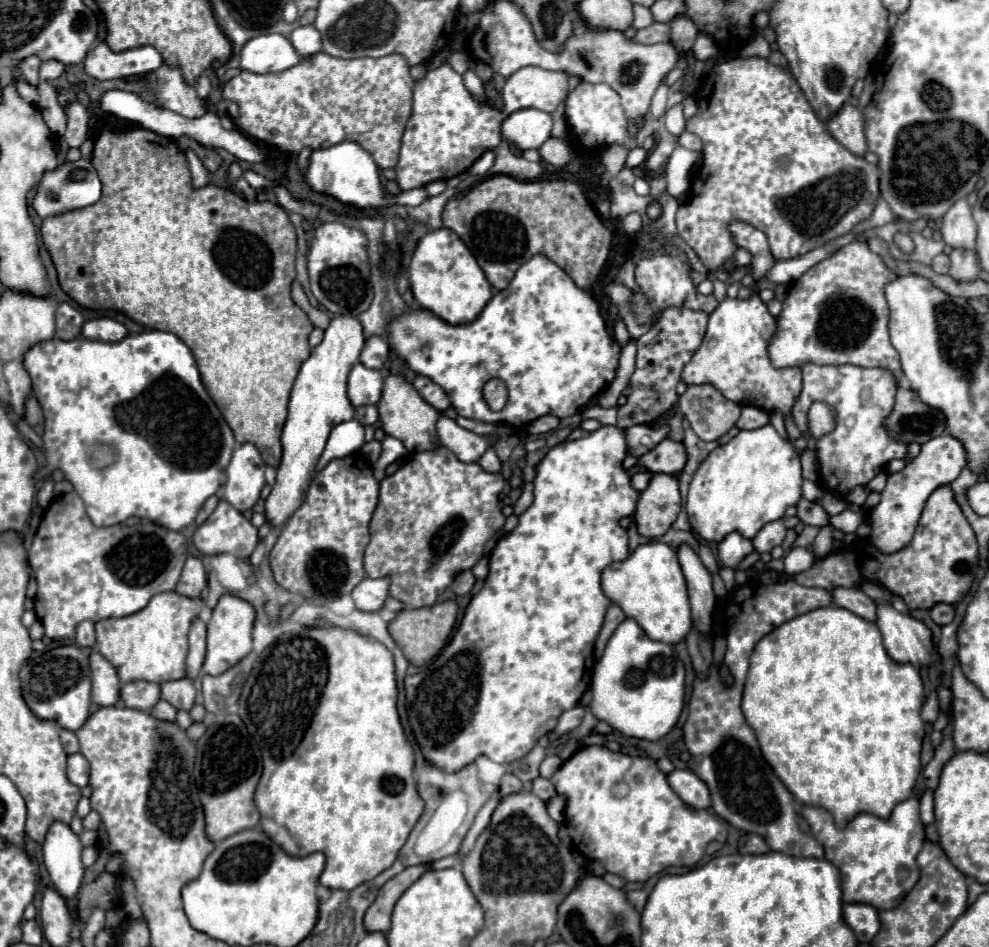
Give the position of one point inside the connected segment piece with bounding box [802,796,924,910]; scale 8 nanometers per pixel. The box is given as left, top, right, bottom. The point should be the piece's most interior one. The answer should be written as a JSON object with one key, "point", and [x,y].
{"point":[870,852]}

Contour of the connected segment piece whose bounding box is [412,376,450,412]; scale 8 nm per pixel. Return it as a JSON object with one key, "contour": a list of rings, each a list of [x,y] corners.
{"contour":[[[416,376],[414,378],[414,382],[412,382],[412,386],[420,392],[420,396],[428,402],[428,404],[432,404],[436,410],[446,410],[448,406],[450,406],[450,400],[448,400],[448,396],[446,396],[446,392],[438,386],[438,384],[434,384],[432,380],[428,380],[428,378],[424,378],[424,376]]]}

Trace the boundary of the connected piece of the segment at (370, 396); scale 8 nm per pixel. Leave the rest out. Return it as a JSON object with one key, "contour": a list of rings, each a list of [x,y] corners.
{"contour":[[[358,362],[348,376],[348,398],[354,404],[354,408],[378,404],[382,398],[382,386],[384,386],[382,374]]]}

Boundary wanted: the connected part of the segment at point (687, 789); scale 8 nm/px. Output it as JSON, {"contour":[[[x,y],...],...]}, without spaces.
{"contour":[[[672,770],[668,774],[670,788],[694,808],[710,808],[710,792],[708,786],[690,770]]]}

